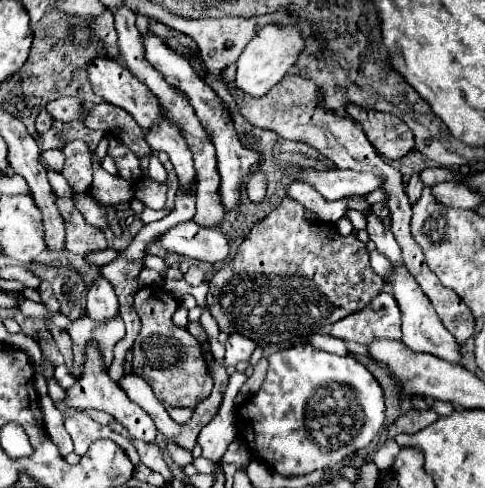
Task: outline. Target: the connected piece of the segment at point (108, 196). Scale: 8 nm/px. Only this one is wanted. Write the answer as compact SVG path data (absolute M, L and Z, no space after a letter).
M91 152L91 164L93 164L93 186L91 186L91 194L99 200L99 202L127 202L133 196L133 186L131 182L121 180L119 176L111 176L109 172L105 172L101 168L101 164L95 160L95 152Z

